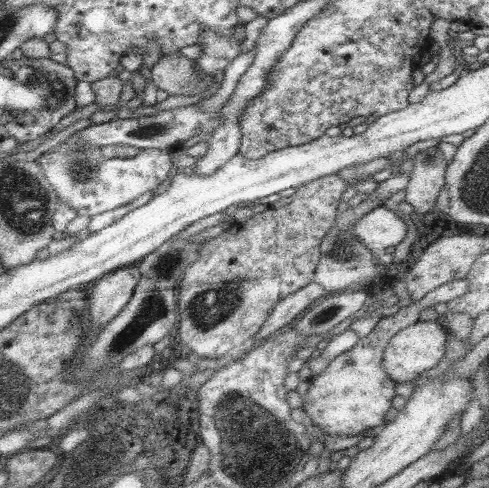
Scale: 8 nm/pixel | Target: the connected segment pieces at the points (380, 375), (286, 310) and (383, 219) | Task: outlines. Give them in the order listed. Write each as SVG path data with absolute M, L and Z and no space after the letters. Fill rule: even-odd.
M463 279L453 280L412 301L407 307L401 307L393 315L381 317L366 336L357 339L350 350L327 362L328 365L320 373L312 375L306 382L308 389L301 398L303 412L309 416L315 428L320 428L326 435L341 436L355 436L381 428L383 416L391 408L391 398L395 396L395 383L385 374L381 362L387 342L396 332L415 324L423 308L437 302L447 303L463 293L467 293L467 282Z
M311 282L277 301L259 332L252 336L255 344L263 343L269 336L279 331L279 328L283 328L285 324L288 325L292 320L298 318L311 302L315 302L317 298L325 295L327 295L327 291L323 287Z
M379 205L357 220L351 228L359 243L375 254L400 243L406 235L407 224L393 211Z

